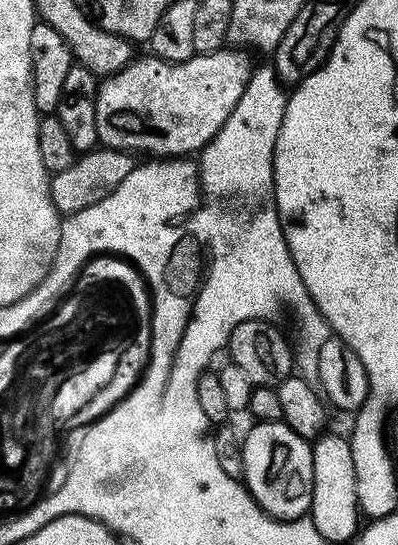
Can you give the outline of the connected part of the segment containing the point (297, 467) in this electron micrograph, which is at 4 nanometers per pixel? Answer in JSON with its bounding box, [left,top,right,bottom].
[241,421,313,519]

